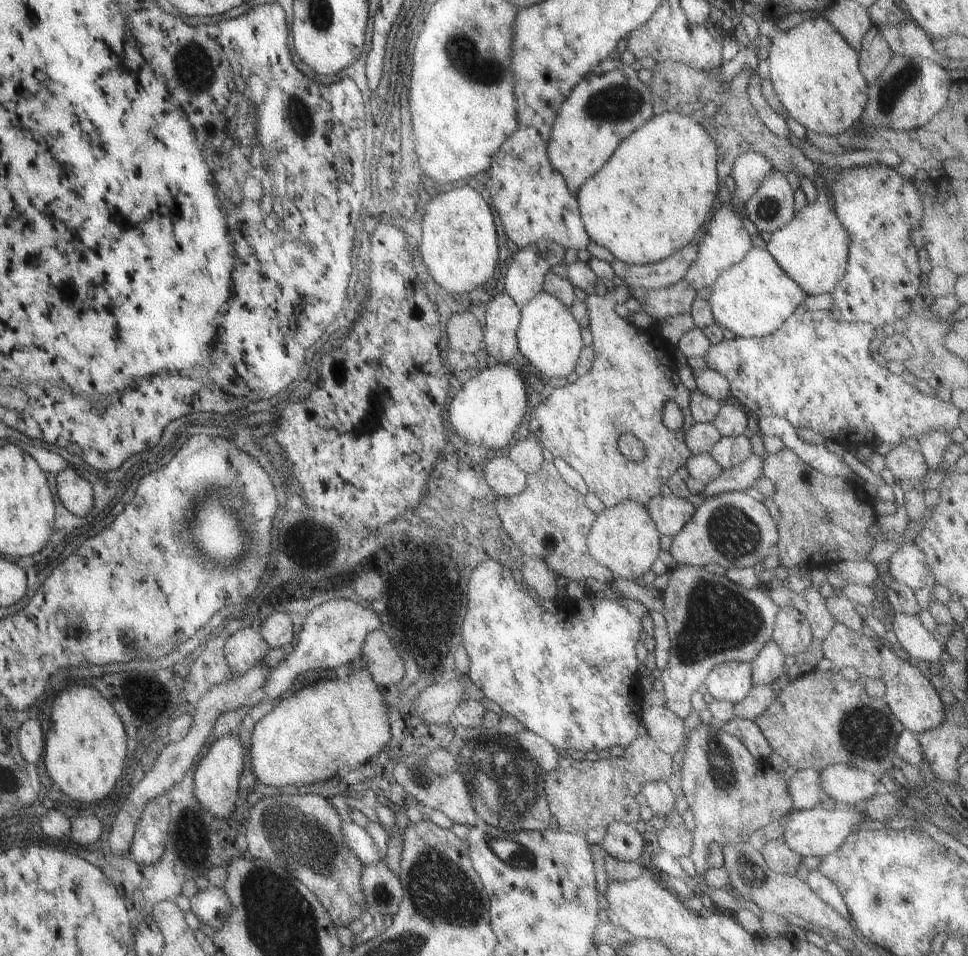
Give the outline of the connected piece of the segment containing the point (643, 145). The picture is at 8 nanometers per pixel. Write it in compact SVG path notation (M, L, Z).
M670 111L652 115L633 134L623 138L601 170L587 178L577 190L577 208L587 236L628 265L657 262L689 244L706 221L716 198L716 148L707 131L689 116Z

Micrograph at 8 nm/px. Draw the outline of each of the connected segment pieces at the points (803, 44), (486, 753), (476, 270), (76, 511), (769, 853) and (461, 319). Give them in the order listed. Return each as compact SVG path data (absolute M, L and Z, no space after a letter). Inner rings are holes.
M824 16L803 20L786 31L778 30L777 34L770 38L767 47L767 78L773 92L787 115L797 120L806 132L835 137L849 130L859 120L865 110L868 84L858 69L858 52L843 40Z
M495 730L467 740L459 750L455 770L463 776L463 782L469 788L473 810L479 821L512 832L558 829L543 796L544 770L517 744L514 734L502 735Z
M469 186L437 194L425 204L419 256L429 278L449 294L469 292L487 282L497 264L497 236L487 202Z
M71 466L56 475L55 484L59 502L71 514L85 516L91 510L91 486Z
M781 839L768 840L758 851L765 864L775 874L785 874L785 876L791 876L791 878L796 876L802 857L789 850L785 846L785 842L781 842Z
M471 312L452 314L445 322L449 350L474 354L483 347L483 326Z

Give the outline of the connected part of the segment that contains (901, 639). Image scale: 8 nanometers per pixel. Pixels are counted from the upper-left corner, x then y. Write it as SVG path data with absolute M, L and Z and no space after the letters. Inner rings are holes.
M895 612L891 630L899 644L899 652L907 659L925 667L941 660L943 648L921 625L917 615Z

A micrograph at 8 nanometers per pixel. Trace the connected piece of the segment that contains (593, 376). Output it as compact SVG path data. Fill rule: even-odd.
M679 279L675 284L661 289L641 289L623 284L617 286L613 292L615 294L605 293L603 296L586 294L583 300L589 318L587 327L591 334L591 350L594 356L591 368L575 382L553 389L537 406L531 406L527 426L529 437L537 440L553 457L561 458L570 466L573 475L579 474L588 492L597 496L603 506L609 508L623 500L631 500L639 506L644 506L651 498L660 495L661 486L666 484L666 480L677 468L684 466L692 455L684 443L685 432L694 421L688 409L690 390L685 388L677 377L678 367L674 357L676 347L661 336L660 321L669 316L689 312L695 291L691 286L687 286L685 280ZM623 298L635 298L639 302L641 310L651 316L649 328L636 328L633 323L616 314L614 307ZM665 402L675 402L681 410L683 424L679 430L669 430L663 426L661 412ZM621 434L633 434L643 444L645 456L641 460L631 462L617 452L617 436Z

